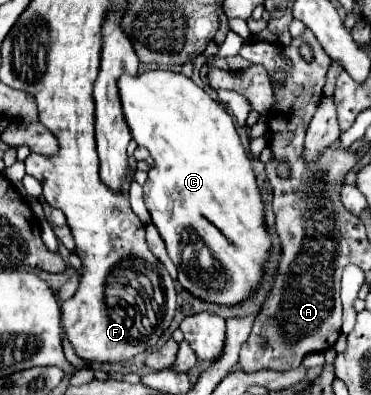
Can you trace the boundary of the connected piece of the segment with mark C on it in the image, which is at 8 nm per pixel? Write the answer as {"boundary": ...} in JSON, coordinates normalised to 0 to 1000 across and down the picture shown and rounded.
{"boundary":[[[394,180],[367,195],[334,190],[318,200],[318,225],[356,347],[410,392],[412,415],[399,433],[399,458],[388,463],[388,514],[410,565],[447,615],[458,656],[485,686],[485,722],[561,767],[604,777],[658,767],[706,716],[733,610],[717,585],[712,509],[690,468],[679,408],[647,362],[625,296],[518,200],[464,180]]]}

